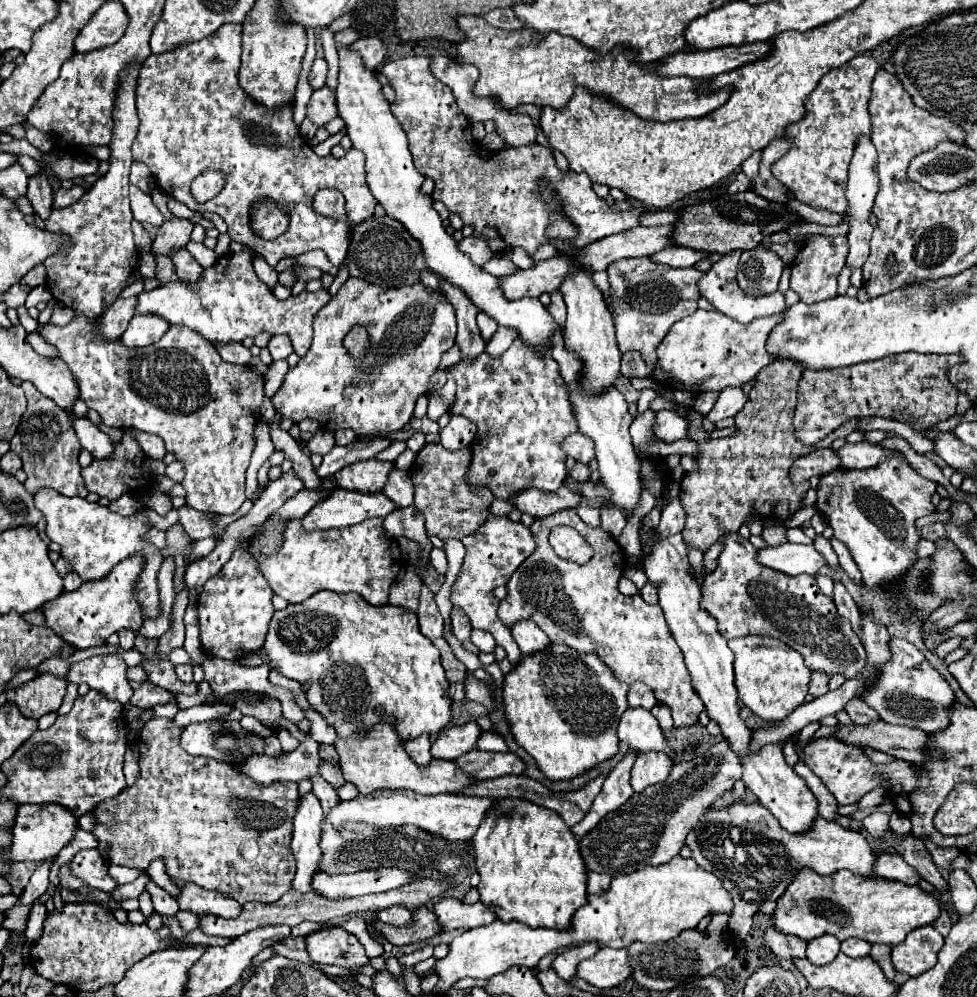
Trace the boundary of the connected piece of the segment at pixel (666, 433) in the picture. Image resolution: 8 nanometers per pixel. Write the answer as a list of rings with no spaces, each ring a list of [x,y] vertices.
[[[661,410],[655,414],[655,436],[663,442],[675,442],[687,438],[687,420],[671,410]]]

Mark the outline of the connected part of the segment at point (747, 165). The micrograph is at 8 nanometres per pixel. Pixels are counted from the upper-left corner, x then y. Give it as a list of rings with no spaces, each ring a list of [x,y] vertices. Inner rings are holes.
[[[755,151],[742,164],[742,171],[751,179],[754,180],[758,175],[758,167],[761,162],[761,151]]]

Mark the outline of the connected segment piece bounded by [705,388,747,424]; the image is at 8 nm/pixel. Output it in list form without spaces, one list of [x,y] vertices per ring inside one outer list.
[[[725,388],[719,394],[719,400],[715,402],[713,410],[705,416],[709,422],[719,422],[727,416],[735,416],[747,402],[747,394],[741,388]]]

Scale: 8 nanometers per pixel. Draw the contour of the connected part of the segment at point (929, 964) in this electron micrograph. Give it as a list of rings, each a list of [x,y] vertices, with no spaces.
[[[933,926],[915,928],[907,938],[893,948],[891,960],[897,972],[919,976],[935,966],[937,952],[943,946],[943,936]]]

